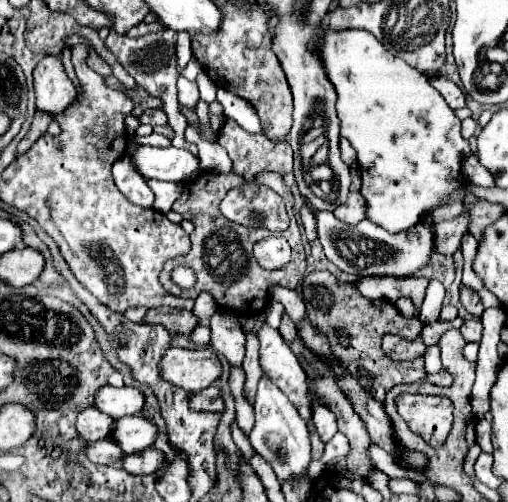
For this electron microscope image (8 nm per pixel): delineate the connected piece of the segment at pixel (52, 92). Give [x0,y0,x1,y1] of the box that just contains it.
[34,55,76,117]

